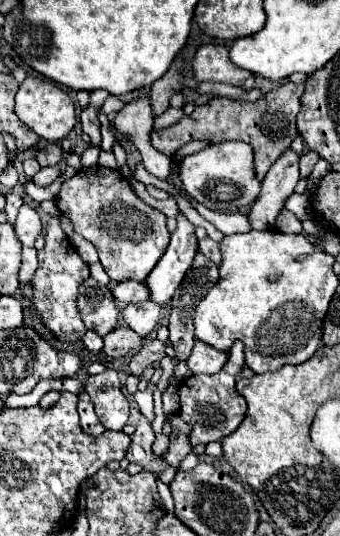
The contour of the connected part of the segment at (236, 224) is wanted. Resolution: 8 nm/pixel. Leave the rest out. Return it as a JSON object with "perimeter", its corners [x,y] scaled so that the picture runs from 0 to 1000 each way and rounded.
{"perimeter":[[[568,379],[568,386],[615,412],[626,416],[656,438],[691,438],[691,435],[726,435],[738,431],[738,412],[721,397],[685,397],[685,401],[656,401],[656,397],[632,397],[632,394],[615,394],[609,386],[585,382],[585,379]]]}

